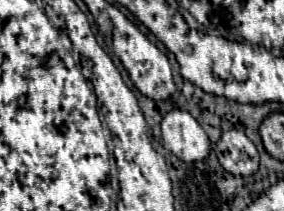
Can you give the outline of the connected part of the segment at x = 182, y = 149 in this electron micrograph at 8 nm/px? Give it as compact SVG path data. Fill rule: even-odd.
M172 109L162 119L162 143L186 163L202 161L210 153L210 141L200 123L182 109Z

